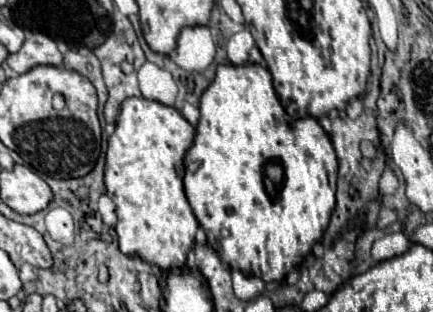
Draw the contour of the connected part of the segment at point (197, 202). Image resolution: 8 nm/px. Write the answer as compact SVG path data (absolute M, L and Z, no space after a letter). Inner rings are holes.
M251 62L241 64L241 66L235 66L235 64L219 64L213 82L207 86L207 90L201 96L199 112L201 112L201 118L199 118L199 124L197 124L195 140L193 140L191 148L185 152L185 178L183 178L185 194L187 194L187 200L189 200L191 208L193 208L193 214L199 220L199 224L203 226L203 230L207 234L209 246L213 250L217 250L217 254L221 256L221 260L227 266L239 268L245 274L251 274L253 272L263 282L283 280L289 274L289 270L293 266L297 266L311 252L313 244L321 240L321 236L323 236L323 232L325 232L325 228L329 224L331 212L335 208L337 156L335 156L335 148L331 144L331 138L321 128L321 124L319 124L317 118L297 118L297 120L289 118L289 114L285 114L285 108L281 106L281 102L279 102L279 98L277 98L277 94L273 90L273 82L271 82L269 70L263 68L261 64L251 64ZM221 226L229 230L229 236L221 236Z

